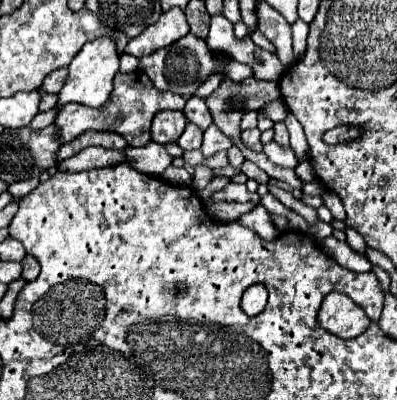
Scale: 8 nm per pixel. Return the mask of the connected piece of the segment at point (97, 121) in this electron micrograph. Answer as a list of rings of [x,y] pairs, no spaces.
[[[118,72],[114,78],[114,90],[110,94],[110,100],[102,106],[102,108],[86,108],[82,104],[64,104],[58,110],[58,116],[54,120],[54,124],[60,128],[60,142],[66,144],[70,140],[74,140],[76,136],[80,136],[86,130],[108,130],[108,132],[116,132],[122,134],[130,146],[144,146],[152,140],[150,136],[150,124],[156,112],[160,110],[184,110],[186,100],[174,92],[160,92],[152,86],[150,78],[142,72],[130,72],[130,74],[122,74]]]

